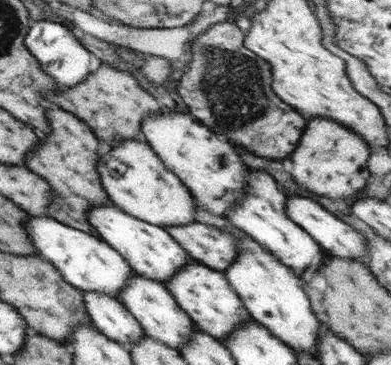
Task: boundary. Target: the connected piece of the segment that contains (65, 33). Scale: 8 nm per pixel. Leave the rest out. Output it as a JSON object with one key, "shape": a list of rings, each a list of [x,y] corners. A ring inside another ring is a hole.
{"shape":[[[38,20],[28,29],[24,39],[25,47],[39,61],[40,69],[43,68],[63,88],[81,83],[91,73],[91,52],[83,46],[75,33],[71,33],[71,29],[73,27],[63,27],[58,22]]]}

